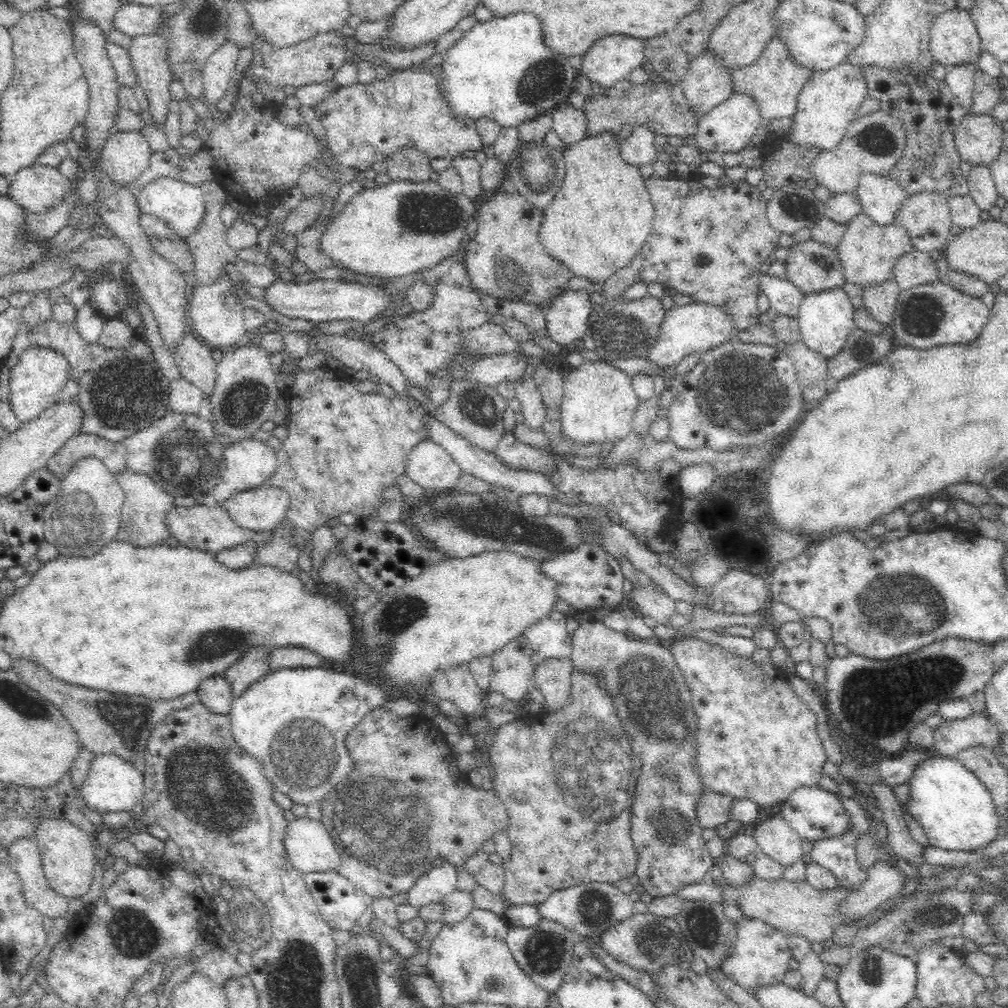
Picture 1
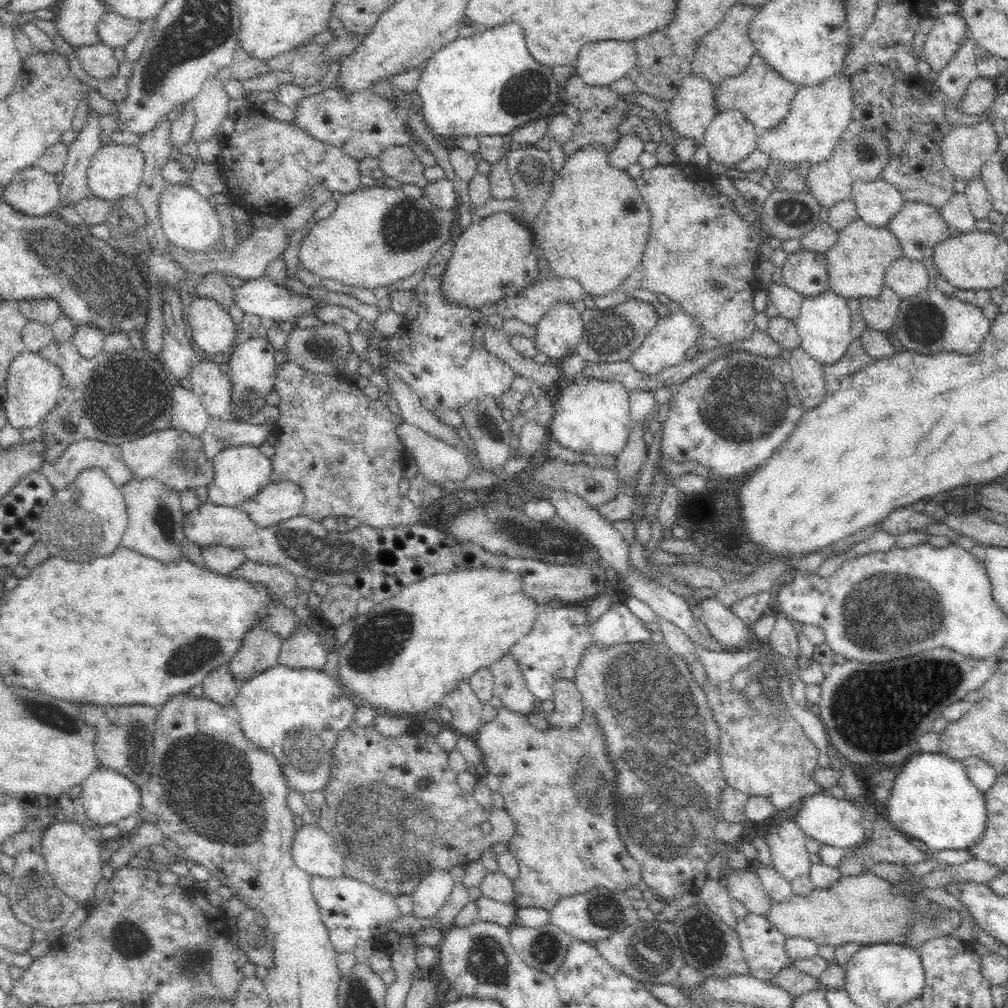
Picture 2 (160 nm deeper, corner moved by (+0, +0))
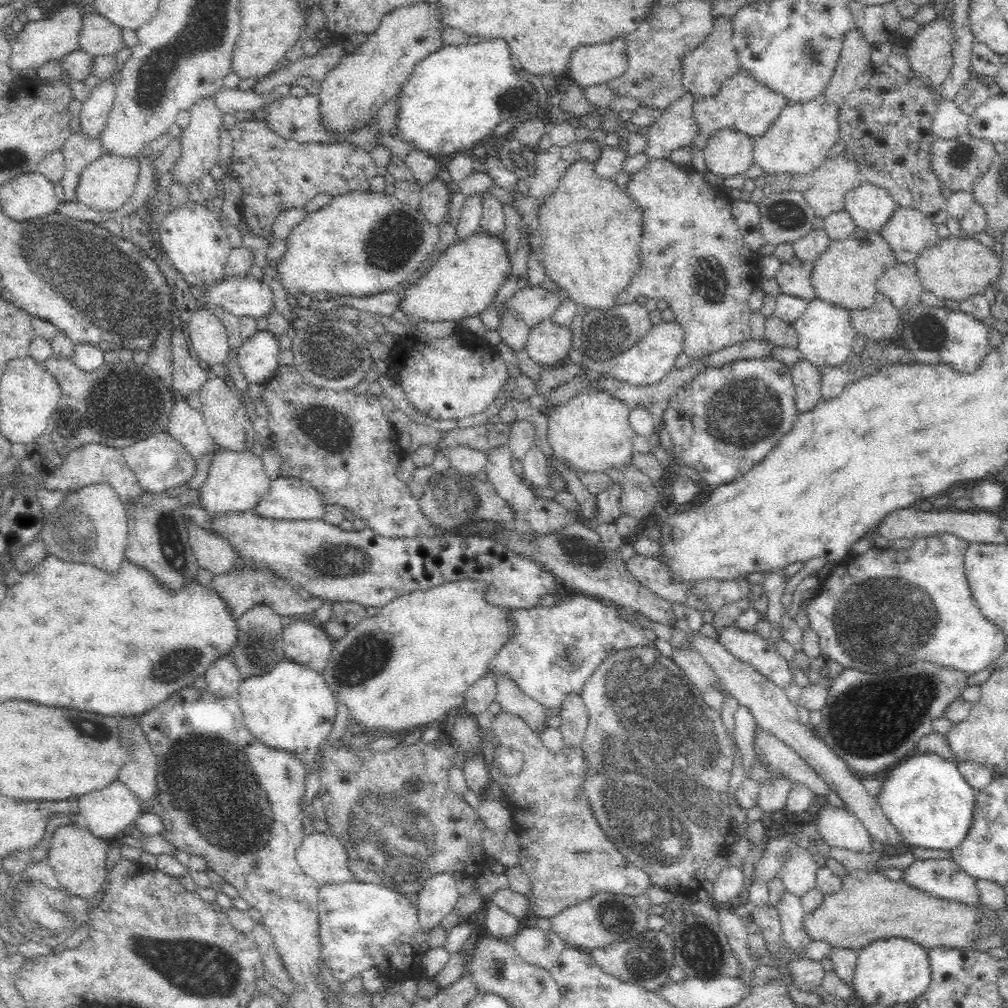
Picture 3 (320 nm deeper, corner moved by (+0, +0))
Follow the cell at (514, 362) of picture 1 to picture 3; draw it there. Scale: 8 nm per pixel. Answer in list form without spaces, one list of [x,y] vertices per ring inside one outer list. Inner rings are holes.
[[[462,324],[444,338],[421,340],[412,335],[398,337],[385,361],[388,377],[402,386],[409,402],[418,411],[426,412],[432,419],[459,419],[484,412],[498,396],[501,396],[502,388],[505,388],[510,380],[506,363],[498,356],[495,348],[483,337],[468,332]]]

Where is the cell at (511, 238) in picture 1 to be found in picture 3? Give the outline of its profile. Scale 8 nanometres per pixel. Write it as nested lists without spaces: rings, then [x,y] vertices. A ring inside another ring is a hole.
[[[480,227],[466,238],[457,238],[455,244],[443,248],[433,266],[427,267],[418,282],[405,291],[401,307],[414,322],[459,322],[462,318],[481,315],[487,310],[510,274],[510,254],[502,236]]]

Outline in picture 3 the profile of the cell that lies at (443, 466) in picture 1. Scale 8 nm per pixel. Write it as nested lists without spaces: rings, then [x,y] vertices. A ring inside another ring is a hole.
[[[458,444],[454,446],[434,447],[435,453],[442,454],[450,469],[462,476],[476,476],[478,472],[484,470],[486,464],[485,453],[474,450],[470,446]]]

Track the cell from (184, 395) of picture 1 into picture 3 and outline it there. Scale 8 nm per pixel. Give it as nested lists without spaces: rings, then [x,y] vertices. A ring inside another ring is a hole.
[[[176,395],[173,400],[168,433],[181,442],[196,459],[214,442],[203,419],[203,412],[192,408],[183,395]]]

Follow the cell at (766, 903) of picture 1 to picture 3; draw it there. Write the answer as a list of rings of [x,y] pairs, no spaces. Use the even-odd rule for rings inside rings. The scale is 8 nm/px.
[[[857,871],[854,876],[844,875],[840,880],[840,888],[836,890],[836,892],[832,892],[832,894],[823,894],[822,902],[816,906],[816,908],[812,908],[812,910],[802,910],[802,920],[800,920],[800,927],[802,927],[802,931],[806,933],[806,936],[810,938],[810,940],[821,940],[824,942],[828,942],[832,948],[854,948],[860,949],[862,946],[866,946],[869,942],[887,938],[887,937],[904,937],[905,939],[909,939],[910,942],[914,942],[920,946],[923,946],[925,949],[932,948],[934,946],[959,946],[960,948],[972,948],[981,951],[987,951],[988,949],[994,947],[1000,947],[1000,940],[1002,940],[1002,931],[1000,929],[996,929],[996,927],[992,924],[992,921],[988,921],[984,915],[980,915],[976,909],[971,909],[970,907],[966,907],[966,905],[959,903],[958,901],[946,900],[943,898],[936,898],[919,888],[910,886],[906,881],[898,879],[891,880],[882,875],[882,872],[878,871]]]

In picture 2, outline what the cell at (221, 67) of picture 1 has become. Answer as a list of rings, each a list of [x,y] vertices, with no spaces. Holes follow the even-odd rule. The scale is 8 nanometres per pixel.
[[[216,72],[204,80],[200,93],[194,97],[194,109],[198,115],[192,137],[196,142],[218,136],[217,129],[227,116],[230,98],[224,89],[225,82]]]

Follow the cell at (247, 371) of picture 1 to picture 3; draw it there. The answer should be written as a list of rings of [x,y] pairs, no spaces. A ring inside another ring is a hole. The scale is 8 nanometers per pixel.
[[[268,330],[258,331],[242,341],[237,362],[248,384],[266,384],[281,367],[278,340]]]

